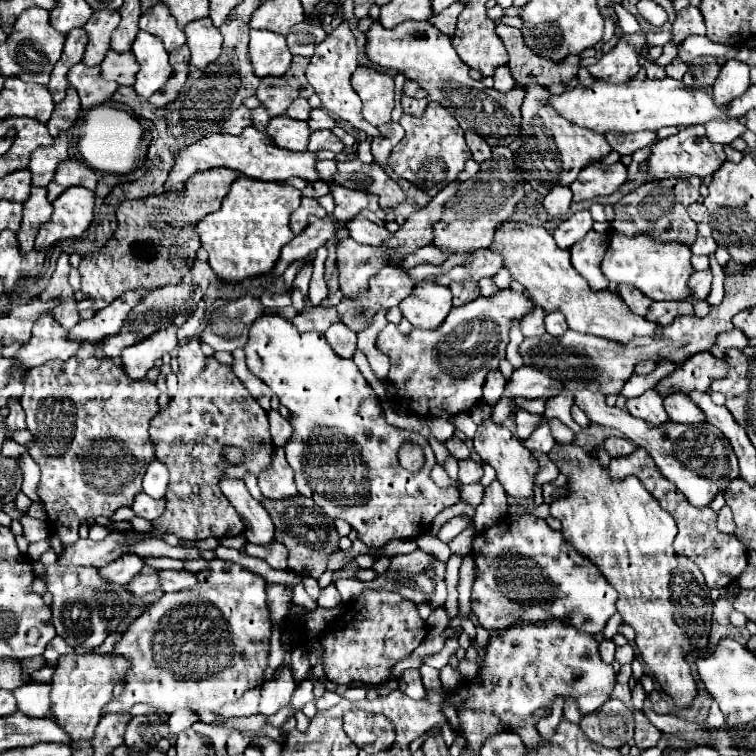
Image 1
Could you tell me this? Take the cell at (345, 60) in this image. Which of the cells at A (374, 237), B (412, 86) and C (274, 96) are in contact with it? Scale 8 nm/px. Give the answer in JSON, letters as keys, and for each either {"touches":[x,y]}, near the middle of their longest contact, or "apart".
{"A":"apart","B":"apart","C":{"touches":[307,78]}}

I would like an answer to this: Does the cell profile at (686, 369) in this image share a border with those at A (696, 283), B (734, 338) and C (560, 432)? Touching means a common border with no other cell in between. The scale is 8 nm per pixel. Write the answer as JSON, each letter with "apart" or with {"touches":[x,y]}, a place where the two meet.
{"A":"apart","B":{"touches":[715,354]},"C":"apart"}

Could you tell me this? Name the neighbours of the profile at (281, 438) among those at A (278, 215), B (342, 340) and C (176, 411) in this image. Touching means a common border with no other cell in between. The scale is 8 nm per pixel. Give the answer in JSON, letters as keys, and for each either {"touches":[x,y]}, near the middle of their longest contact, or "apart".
{"A":"apart","B":"apart","C":{"touches":[269,430]}}

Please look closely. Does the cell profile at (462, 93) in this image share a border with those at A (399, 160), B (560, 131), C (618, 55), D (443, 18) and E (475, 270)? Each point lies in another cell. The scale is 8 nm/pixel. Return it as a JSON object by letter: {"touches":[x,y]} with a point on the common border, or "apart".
{"A":{"touches":[449,111]},"B":{"touches":[521,123]},"C":"apart","D":{"touches":[439,30]},"E":"apart"}

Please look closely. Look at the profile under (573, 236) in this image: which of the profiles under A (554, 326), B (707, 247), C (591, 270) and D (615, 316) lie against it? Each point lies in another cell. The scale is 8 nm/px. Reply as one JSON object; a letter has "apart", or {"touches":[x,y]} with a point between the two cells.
{"A":"apart","B":"apart","C":{"touches":[581,238]},"D":{"touches":[556,242]}}

